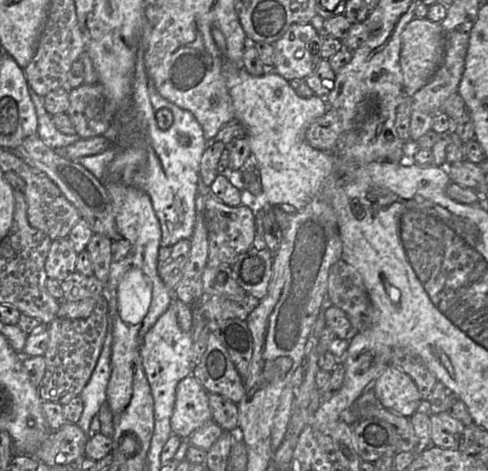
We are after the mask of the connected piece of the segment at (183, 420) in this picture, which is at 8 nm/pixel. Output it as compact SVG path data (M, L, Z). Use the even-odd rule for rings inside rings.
M191 374L176 387L176 399L170 419L172 434L187 439L196 429L212 421L209 393Z

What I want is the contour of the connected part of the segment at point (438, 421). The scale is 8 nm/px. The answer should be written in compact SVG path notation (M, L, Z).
M448 412L430 413L431 443L442 449L457 450L465 425Z

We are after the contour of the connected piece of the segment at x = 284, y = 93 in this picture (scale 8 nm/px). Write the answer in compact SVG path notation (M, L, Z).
M225 60L222 73L231 97L235 120L241 123L246 131L246 138L251 149L250 160L256 163L259 170L263 201L271 207L288 207L295 210L304 208L316 196L321 185L332 173L334 166L331 153L313 148L305 139L310 123L324 115L329 109L325 98L315 94L309 98L298 96L289 81L271 69L257 77L250 75L242 65Z

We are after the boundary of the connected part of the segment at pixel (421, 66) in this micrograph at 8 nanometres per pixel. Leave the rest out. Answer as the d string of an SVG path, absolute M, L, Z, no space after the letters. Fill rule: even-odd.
M414 17L401 34L400 66L403 89L412 97L442 64L444 38L440 23Z

